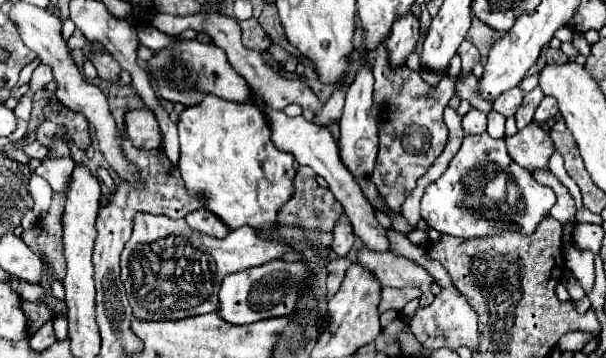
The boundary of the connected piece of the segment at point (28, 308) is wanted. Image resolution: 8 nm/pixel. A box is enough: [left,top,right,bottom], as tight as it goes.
[20,300,54,336]

